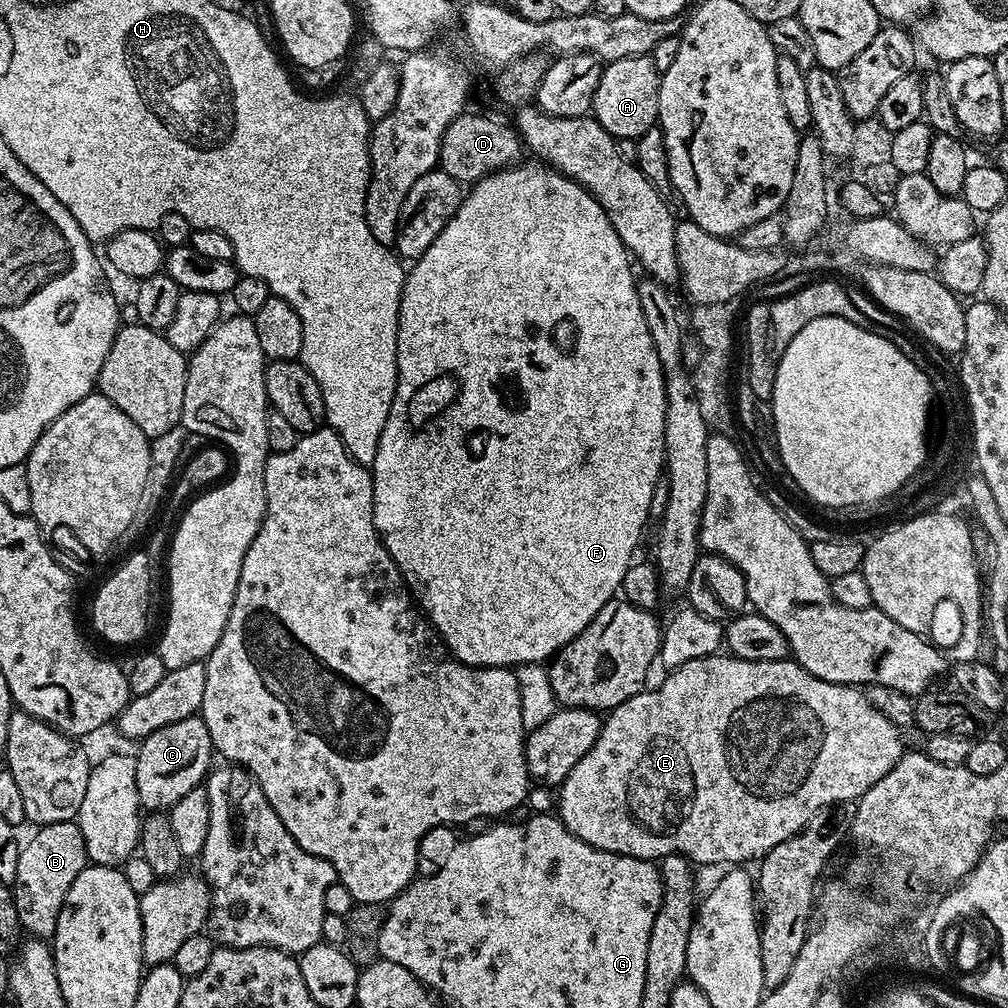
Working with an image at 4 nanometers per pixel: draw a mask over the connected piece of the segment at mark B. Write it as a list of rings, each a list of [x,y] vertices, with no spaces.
[[[75,819],[45,824],[35,831],[28,844],[26,840],[20,849],[14,895],[21,929],[28,932],[29,937],[48,942],[56,933],[58,914],[66,902],[70,886],[74,886],[74,878],[82,874],[90,861],[82,830],[76,825]]]

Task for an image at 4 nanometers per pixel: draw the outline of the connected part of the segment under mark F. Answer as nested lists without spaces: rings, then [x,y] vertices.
[[[520,162],[520,163],[517,163],[517,164],[516,164],[516,165],[515,165],[515,166],[509,166],[509,167],[506,167],[506,168],[502,168],[502,169],[500,169],[500,171],[497,171],[497,172],[493,172],[493,173],[492,173],[492,175],[489,175],[489,176],[484,176],[484,177],[482,177],[482,178],[481,178],[481,179],[480,179],[480,180],[478,180],[478,181],[477,181],[477,182],[476,182],[476,183],[473,183],[473,184],[472,184],[472,185],[471,185],[471,188],[470,188],[470,190],[472,190],[472,193],[470,193],[470,194],[469,194],[469,196],[468,196],[468,193],[467,193],[467,195],[465,195],[465,196],[464,196],[464,197],[463,197],[463,199],[461,199],[461,201],[460,201],[460,205],[459,205],[459,206],[458,206],[458,210],[457,210],[457,211],[456,211],[456,212],[455,212],[455,213],[454,213],[454,215],[452,215],[452,217],[451,217],[451,218],[450,218],[450,222],[446,222],[446,226],[445,226],[445,227],[444,227],[444,229],[443,229],[443,230],[442,230],[442,234],[438,234],[438,238],[434,238],[434,242],[430,242],[430,246],[429,246],[429,247],[428,247],[428,248],[427,248],[427,250],[425,250],[425,252],[424,252],[424,253],[422,253],[422,255],[421,255],[421,256],[418,256],[418,257],[415,257],[415,260],[414,260],[414,263],[413,263],[413,264],[416,264],[416,265],[414,265],[414,266],[413,266],[413,268],[411,268],[411,267],[409,267],[409,268],[408,268],[408,269],[407,269],[407,272],[406,272],[406,279],[405,279],[405,281],[404,281],[404,293],[403,293],[403,294],[402,294],[402,302],[401,302],[401,303],[400,303],[400,313],[399,313],[399,314],[398,314],[398,378],[397,378],[397,379],[396,379],[396,393],[395,393],[395,394],[394,394],[394,402],[393,402],[393,403],[392,403],[392,405],[391,405],[391,406],[390,406],[390,414],[389,414],[389,415],[388,415],[388,417],[387,417],[387,418],[386,418],[386,426],[382,426],[382,438],[381,438],[381,439],[380,439],[380,441],[379,441],[379,442],[378,442],[378,454],[377,454],[377,455],[376,455],[376,457],[375,457],[375,458],[374,458],[374,462],[373,462],[373,463],[372,463],[372,465],[371,465],[371,466],[370,466],[370,471],[371,471],[371,473],[372,473],[372,520],[373,520],[373,522],[375,522],[375,523],[376,523],[376,532],[377,532],[377,534],[378,534],[378,535],[380,535],[380,541],[381,541],[381,542],[382,542],[382,543],[383,543],[383,544],[384,544],[384,545],[385,545],[385,546],[386,546],[386,550],[387,550],[387,551],[388,551],[388,555],[387,555],[387,559],[389,559],[389,560],[392,560],[392,561],[394,561],[394,563],[395,563],[395,564],[396,564],[396,565],[397,565],[397,566],[398,566],[398,570],[399,570],[399,571],[400,571],[400,573],[401,573],[401,574],[402,574],[402,578],[403,578],[403,579],[404,579],[404,583],[405,583],[405,584],[407,584],[407,585],[408,585],[408,591],[409,591],[409,592],[411,592],[411,593],[412,593],[412,595],[413,595],[413,597],[414,597],[414,599],[415,599],[415,601],[416,601],[416,603],[417,603],[417,605],[418,605],[418,607],[419,607],[419,609],[420,609],[420,611],[421,611],[421,612],[423,612],[423,613],[424,613],[424,615],[425,615],[425,616],[427,616],[427,617],[428,617],[428,619],[429,619],[429,621],[430,621],[430,623],[431,623],[431,625],[432,625],[432,627],[433,627],[433,628],[435,628],[435,629],[436,629],[436,631],[437,631],[437,632],[439,632],[439,633],[440,633],[440,635],[441,635],[441,637],[442,637],[442,639],[443,639],[443,641],[444,641],[444,644],[445,644],[445,645],[446,645],[446,646],[447,646],[447,648],[448,648],[448,650],[449,650],[449,652],[451,652],[451,653],[452,653],[452,655],[453,655],[453,656],[455,656],[455,657],[456,657],[456,659],[458,659],[458,660],[460,660],[460,661],[462,661],[462,663],[463,663],[463,664],[469,664],[469,665],[470,665],[470,667],[472,667],[472,668],[512,668],[512,667],[513,667],[513,666],[519,666],[519,665],[521,665],[521,664],[538,664],[538,663],[541,663],[541,662],[548,662],[548,661],[551,661],[551,659],[552,659],[552,657],[553,657],[553,656],[555,656],[555,655],[556,655],[556,653],[557,653],[557,652],[558,652],[558,651],[559,651],[559,649],[560,649],[560,648],[564,648],[564,647],[565,647],[565,646],[567,646],[567,645],[568,645],[568,644],[569,644],[569,642],[570,642],[570,641],[572,641],[572,640],[573,640],[573,638],[575,638],[575,636],[577,636],[577,635],[578,635],[578,634],[582,634],[582,630],[586,630],[586,626],[590,626],[590,622],[591,622],[591,621],[592,621],[592,619],[594,619],[594,617],[596,617],[596,615],[597,615],[597,614],[598,614],[598,610],[602,610],[602,606],[606,606],[606,602],[610,602],[610,601],[611,601],[611,600],[612,600],[612,599],[614,599],[614,597],[615,597],[615,596],[616,596],[616,595],[617,595],[617,593],[619,593],[619,591],[620,591],[620,583],[621,583],[621,582],[622,582],[622,578],[626,578],[626,570],[627,570],[627,569],[628,569],[628,568],[629,568],[629,567],[630,567],[630,566],[631,566],[631,564],[633,564],[633,563],[634,563],[634,557],[635,557],[635,556],[632,556],[632,555],[634,555],[634,554],[635,554],[635,552],[636,552],[636,547],[638,547],[638,546],[639,546],[639,544],[640,544],[640,535],[642,535],[642,534],[643,534],[643,532],[644,532],[644,523],[646,523],[646,522],[647,522],[647,520],[648,520],[648,511],[650,511],[650,510],[651,510],[651,508],[652,508],[652,499],[654,499],[654,498],[655,498],[655,496],[656,496],[656,483],[658,483],[658,482],[659,482],[659,480],[660,480],[660,483],[661,483],[661,480],[662,480],[662,473],[663,473],[663,472],[664,472],[664,471],[665,471],[665,457],[664,457],[664,440],[663,440],[663,427],[664,427],[664,426],[666,426],[666,408],[667,408],[667,394],[665,394],[665,392],[664,392],[664,370],[663,370],[663,366],[662,366],[662,364],[660,364],[660,362],[659,362],[659,360],[658,360],[658,353],[657,353],[657,351],[656,351],[656,350],[655,350],[655,348],[654,348],[654,340],[653,340],[653,339],[652,339],[652,338],[651,338],[651,336],[650,336],[650,331],[649,331],[649,327],[648,327],[648,326],[646,326],[646,319],[645,319],[645,315],[644,315],[644,314],[642,314],[642,305],[641,305],[641,303],[640,303],[640,301],[639,301],[639,296],[638,296],[638,290],[637,290],[637,289],[636,289],[636,286],[637,286],[637,281],[638,281],[638,276],[637,276],[637,274],[636,274],[636,275],[635,275],[635,274],[634,274],[634,273],[632,273],[632,268],[633,268],[633,269],[634,269],[634,264],[633,264],[633,261],[632,261],[632,260],[631,260],[631,259],[630,259],[630,253],[629,253],[629,251],[628,251],[628,249],[627,249],[627,248],[625,248],[625,247],[624,247],[624,243],[623,243],[623,242],[622,242],[622,238],[618,238],[618,234],[617,234],[617,233],[616,233],[616,231],[615,231],[615,230],[614,230],[614,226],[613,226],[613,225],[612,225],[612,223],[611,223],[611,222],[610,222],[610,218],[606,218],[606,214],[605,214],[605,213],[604,213],[604,211],[603,211],[603,210],[602,210],[602,206],[601,206],[601,205],[600,205],[600,203],[599,203],[599,202],[597,202],[597,200],[595,200],[595,198],[594,198],[594,197],[592,197],[592,196],[591,196],[591,194],[589,194],[589,193],[588,193],[588,191],[586,191],[586,190],[585,190],[585,188],[584,188],[584,187],[583,187],[583,186],[581,186],[581,184],[579,184],[579,183],[578,183],[578,182],[577,182],[577,180],[572,180],[572,179],[570,179],[570,178],[569,178],[569,176],[563,176],[563,174],[561,174],[561,173],[560,173],[560,172],[559,172],[559,171],[558,171],[558,170],[557,170],[557,169],[556,169],[556,168],[554,168],[554,167],[551,167],[551,166],[549,166],[549,165],[547,165],[547,164],[545,164],[545,163],[543,163],[543,162],[531,162],[531,163],[532,163],[532,164],[524,164],[524,163],[525,163],[525,162]]]

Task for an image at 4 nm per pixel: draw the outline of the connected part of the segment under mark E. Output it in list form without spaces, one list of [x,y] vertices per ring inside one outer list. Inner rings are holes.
[[[715,654],[694,658],[665,676],[665,680],[653,692],[642,691],[603,717],[594,746],[582,754],[582,762],[578,762],[578,766],[574,766],[574,770],[570,770],[570,774],[566,774],[558,786],[558,819],[570,834],[590,846],[653,862],[666,856],[684,856],[696,866],[744,866],[749,863],[747,860],[759,861],[767,852],[774,850],[778,842],[786,842],[798,834],[808,825],[812,816],[837,804],[859,800],[870,786],[874,786],[874,782],[878,782],[878,778],[890,774],[892,767],[906,751],[906,745],[900,741],[901,729],[892,724],[886,714],[880,714],[874,706],[870,706],[867,695],[859,687],[826,682],[810,674],[791,658],[754,662],[731,654]]]

